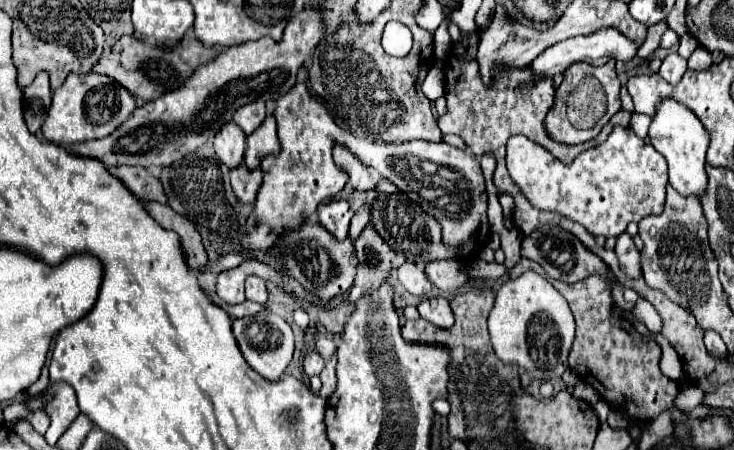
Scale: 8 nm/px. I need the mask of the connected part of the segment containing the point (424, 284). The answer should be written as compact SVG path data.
M405 261L399 269L397 269L397 277L401 281L401 285L411 293L411 295L417 295L417 297L425 297L431 293L433 289L433 283L429 281L425 269L417 263L411 263L411 261Z

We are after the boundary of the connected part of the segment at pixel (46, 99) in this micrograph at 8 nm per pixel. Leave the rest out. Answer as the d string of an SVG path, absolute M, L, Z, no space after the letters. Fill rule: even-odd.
M39 73L35 81L23 89L23 111L25 111L25 123L31 133L37 133L47 117L51 105L51 85L49 85L49 73Z

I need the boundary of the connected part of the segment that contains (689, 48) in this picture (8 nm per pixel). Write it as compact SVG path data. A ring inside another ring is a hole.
M685 33L685 35L681 37L681 43L679 43L677 53L679 53L681 57L685 57L685 59L687 59L687 57L697 49L697 45L699 45L699 43L697 43L689 33Z

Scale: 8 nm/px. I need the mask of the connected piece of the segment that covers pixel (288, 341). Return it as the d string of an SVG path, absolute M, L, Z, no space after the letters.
M257 313L253 317L243 317L233 321L233 333L239 343L239 349L243 351L243 357L247 363L265 379L279 381L287 365L293 357L293 331L291 327L281 319L273 317L271 313Z

